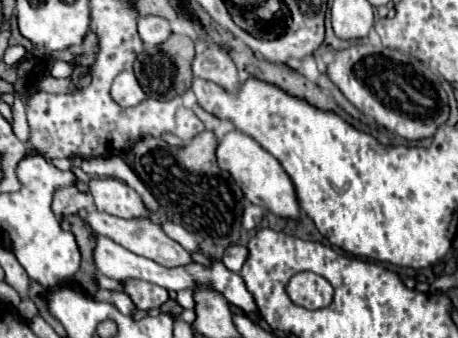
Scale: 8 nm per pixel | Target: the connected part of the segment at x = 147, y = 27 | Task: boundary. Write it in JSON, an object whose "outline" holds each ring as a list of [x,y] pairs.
{"outline":[[[144,16],[138,20],[138,34],[146,46],[160,46],[172,32],[170,24],[158,16]]]}

